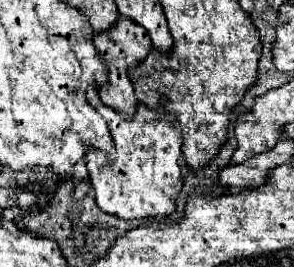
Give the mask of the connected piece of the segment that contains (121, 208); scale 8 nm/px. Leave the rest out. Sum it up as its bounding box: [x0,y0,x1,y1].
[86,89,182,219]

